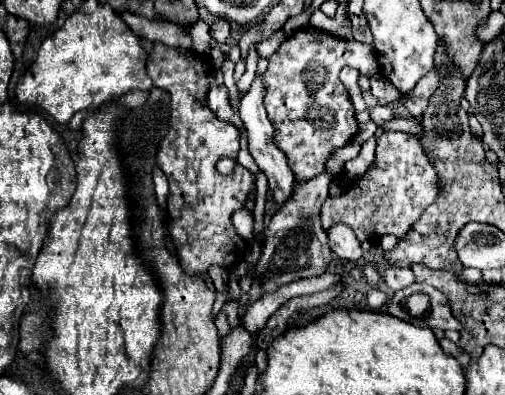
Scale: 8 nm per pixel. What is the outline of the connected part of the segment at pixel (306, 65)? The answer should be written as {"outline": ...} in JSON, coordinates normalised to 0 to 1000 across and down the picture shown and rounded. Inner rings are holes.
{"outline":[[[596,71],[580,91],[572,91],[552,127],[533,147],[533,172],[521,187],[521,213],[525,213],[525,273],[537,314],[545,319],[545,365],[564,385],[572,420],[584,441],[588,456],[612,456],[640,435],[644,400],[655,390],[659,375],[671,375],[687,365],[711,329],[707,299],[703,299],[703,273],[695,263],[687,223],[671,203],[671,177],[679,167],[699,167],[723,192],[747,187],[747,142],[739,116],[703,106],[703,101],[671,101],[667,91],[655,91],[640,76],[624,71]]]}

